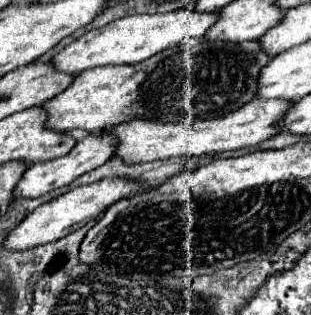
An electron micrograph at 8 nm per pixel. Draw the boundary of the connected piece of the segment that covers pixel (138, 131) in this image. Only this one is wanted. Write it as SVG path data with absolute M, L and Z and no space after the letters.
M256 97L242 109L218 119L210 119L210 121L182 119L178 123L156 123L156 121L134 119L126 125L114 127L110 133L118 139L116 155L126 163L144 163L144 161L154 161L154 159L182 157L182 155L190 155L190 157L216 155L224 151L254 147L274 137L280 131L276 129L276 121L280 121L280 117L288 113L288 105L292 105L292 101L260 101Z

